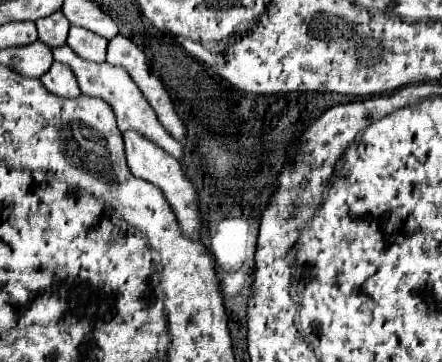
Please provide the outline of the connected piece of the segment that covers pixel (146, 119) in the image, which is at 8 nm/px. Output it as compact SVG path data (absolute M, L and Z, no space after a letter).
M57 46L57 48L53 48L53 58L59 60L59 62L63 62L63 64L67 64L73 70L73 74L75 74L75 78L79 82L81 94L101 98L101 100L105 100L113 108L115 118L117 118L117 126L119 126L121 132L125 132L125 130L137 130L143 136L149 136L161 148L165 148L165 152L169 152L177 160L181 160L181 156L183 156L181 144L177 140L173 140L165 132L165 128L161 128L161 124L159 124L153 108L149 106L149 102L143 98L143 94L139 92L139 88L135 86L135 82L131 80L131 76L123 68L111 66L107 62L89 62L89 60L83 60L69 46Z

